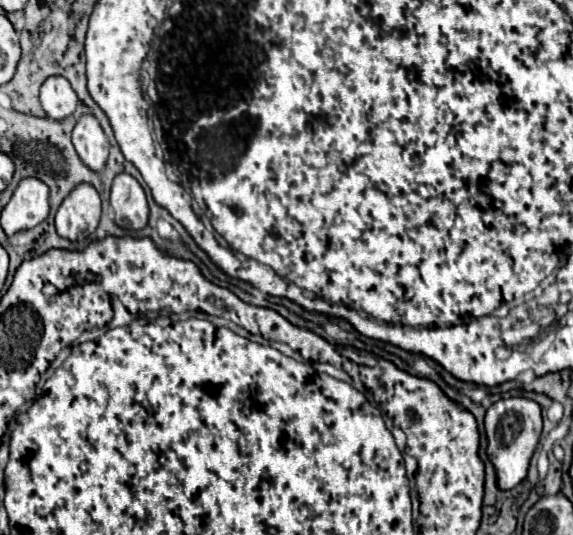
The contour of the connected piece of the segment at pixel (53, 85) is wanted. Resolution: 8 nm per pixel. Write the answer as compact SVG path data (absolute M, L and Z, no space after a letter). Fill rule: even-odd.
M48 76L40 86L40 102L50 118L66 118L76 110L76 92L64 76Z

